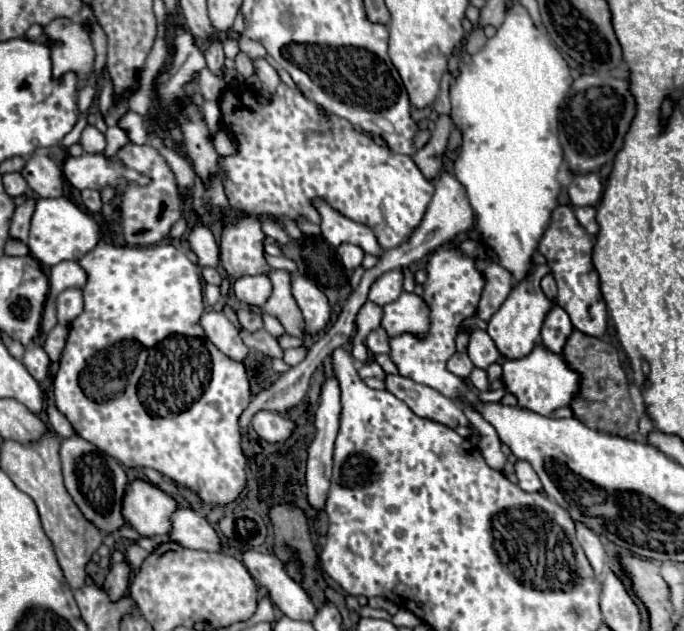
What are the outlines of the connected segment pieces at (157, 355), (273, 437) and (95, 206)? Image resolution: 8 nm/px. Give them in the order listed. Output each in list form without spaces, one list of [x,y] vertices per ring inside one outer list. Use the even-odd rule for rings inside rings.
[[[106,241],[98,243],[90,255],[84,255],[78,261],[86,273],[88,283],[84,285],[84,311],[70,323],[68,327],[68,339],[66,347],[60,357],[60,369],[54,377],[54,397],[58,411],[72,423],[74,431],[94,443],[100,451],[106,451],[110,457],[120,461],[126,467],[150,467],[160,471],[164,477],[174,481],[178,487],[186,487],[194,491],[204,503],[210,505],[228,505],[240,497],[240,493],[246,489],[246,467],[248,459],[242,451],[242,435],[238,429],[240,415],[248,407],[252,393],[248,371],[242,363],[234,363],[232,359],[226,359],[208,339],[204,329],[200,327],[200,317],[204,313],[204,299],[202,299],[202,283],[200,283],[200,267],[194,265],[180,249],[176,249],[170,243],[158,243],[152,247],[114,247]]]
[[[258,411],[252,417],[252,427],[264,441],[276,445],[276,443],[284,443],[292,435],[296,423],[276,411]]]
[[[86,189],[86,191],[82,191],[82,203],[86,205],[86,209],[88,209],[90,213],[100,213],[100,209],[102,209],[100,193],[94,191],[94,189]]]

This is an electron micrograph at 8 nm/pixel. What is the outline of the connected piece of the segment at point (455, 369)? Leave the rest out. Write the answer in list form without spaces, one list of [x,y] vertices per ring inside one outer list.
[[[454,353],[448,359],[448,371],[452,371],[458,377],[468,377],[472,369],[474,369],[474,365],[472,365],[468,353]]]

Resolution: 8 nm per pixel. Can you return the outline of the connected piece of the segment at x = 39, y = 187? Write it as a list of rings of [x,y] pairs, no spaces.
[[[32,155],[20,173],[40,197],[62,197],[62,169],[50,157]]]

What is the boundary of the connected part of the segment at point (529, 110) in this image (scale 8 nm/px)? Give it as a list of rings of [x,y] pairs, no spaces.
[[[514,1],[510,3],[506,19],[498,27],[496,35],[462,65],[460,77],[450,87],[450,117],[462,131],[462,147],[454,163],[456,179],[466,189],[470,207],[476,215],[476,229],[486,245],[498,253],[500,265],[508,269],[516,281],[530,269],[532,253],[536,251],[550,215],[558,205],[556,197],[560,191],[558,169],[562,165],[562,147],[556,137],[556,127],[559,127],[560,108],[570,85],[572,75],[568,63],[550,43],[550,37],[534,25],[526,7]]]

